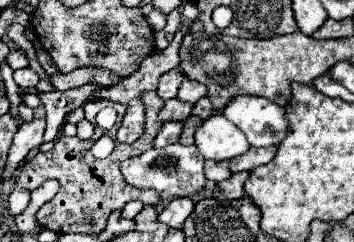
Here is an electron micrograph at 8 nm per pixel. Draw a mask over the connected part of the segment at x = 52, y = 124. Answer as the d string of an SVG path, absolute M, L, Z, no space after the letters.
M88 83L84 87L76 87L76 91L50 91L42 93L40 99L46 107L46 141L54 141L60 133L60 127L64 123L64 115L68 111L74 111L78 107L84 107L92 97L102 89L98 83Z

